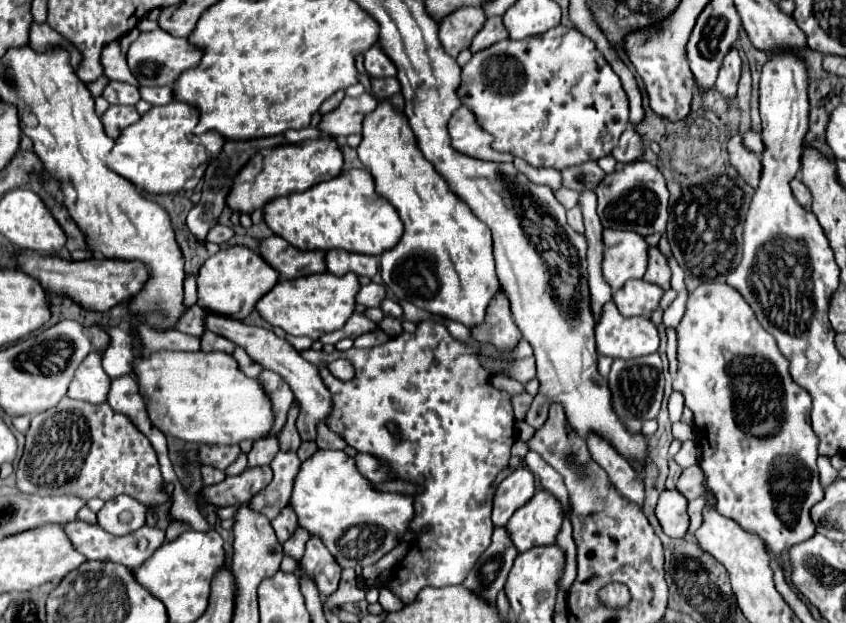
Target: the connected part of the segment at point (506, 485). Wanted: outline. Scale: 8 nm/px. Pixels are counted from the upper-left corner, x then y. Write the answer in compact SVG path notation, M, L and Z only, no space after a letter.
M517 469L511 475L507 475L493 497L493 509L491 509L491 521L493 527L505 527L511 515L517 507L525 505L535 493L533 475L527 469Z

